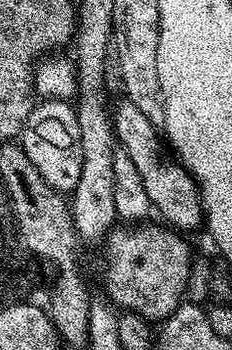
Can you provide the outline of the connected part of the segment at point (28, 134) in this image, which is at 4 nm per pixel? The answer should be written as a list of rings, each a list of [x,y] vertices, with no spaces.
[[[49,98],[38,103],[29,116],[29,121],[25,123],[19,143],[27,158],[35,162],[35,170],[47,178],[52,188],[71,190],[79,182],[79,172],[83,166],[81,138],[77,109],[70,101]]]

